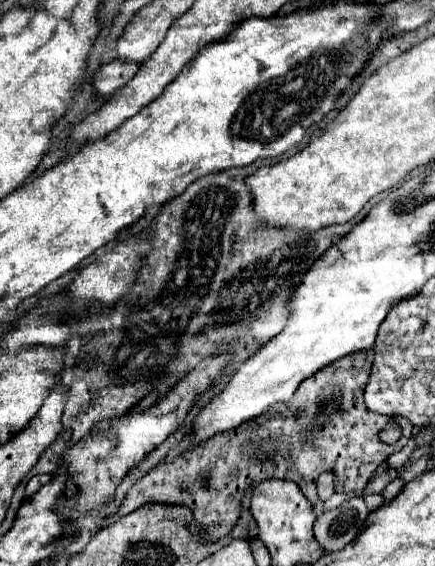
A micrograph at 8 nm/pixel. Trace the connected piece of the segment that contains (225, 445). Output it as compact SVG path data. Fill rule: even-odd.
M366 349L366 353L350 353L350 357L330 363L326 369L302 381L298 393L294 393L286 405L274 405L274 409L268 409L262 417L246 421L246 425L238 425L238 429L230 429L230 433L220 433L174 461L160 463L128 491L114 515L100 519L100 527L114 523L146 503L172 503L190 507L196 523L216 541L234 527L234 501L240 501L244 487L250 483L258 485L264 479L290 479L298 483L306 499L316 505L316 481L320 473L330 471L334 475L336 493L362 491L374 471L412 437L410 421L366 409L362 393L368 383L372 361L372 349ZM388 421L396 421L402 427L402 437L394 445L386 445L378 439L380 429ZM202 475L208 477L208 489L202 489L202 483L198 483Z

